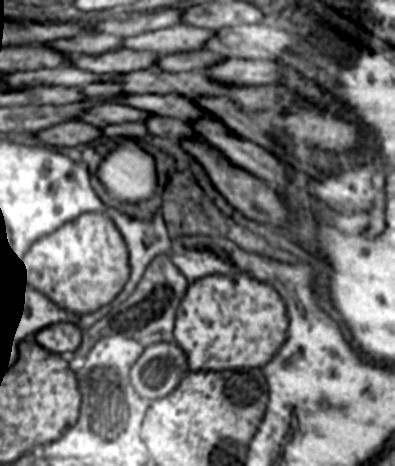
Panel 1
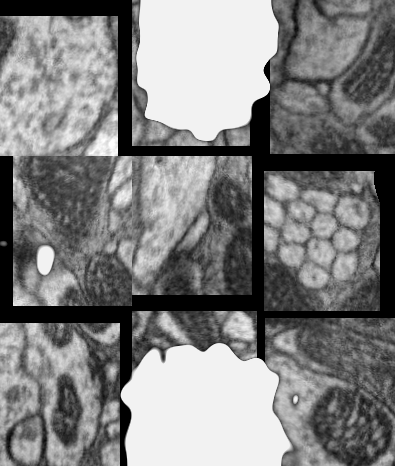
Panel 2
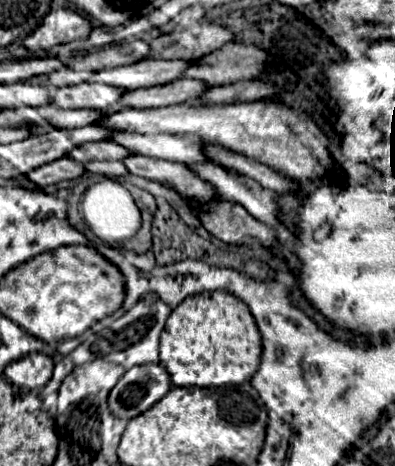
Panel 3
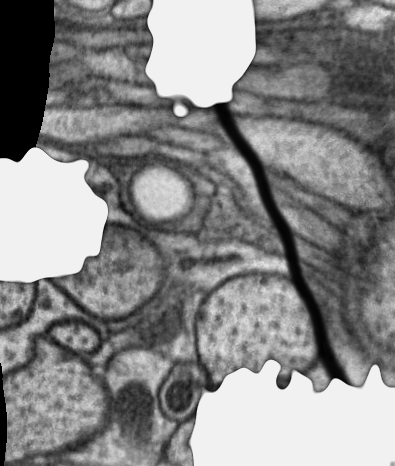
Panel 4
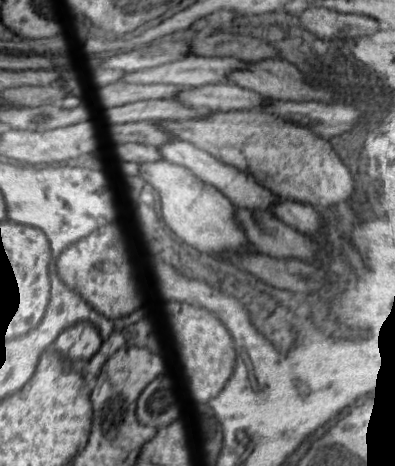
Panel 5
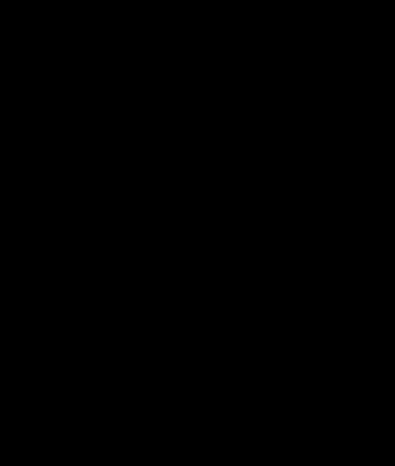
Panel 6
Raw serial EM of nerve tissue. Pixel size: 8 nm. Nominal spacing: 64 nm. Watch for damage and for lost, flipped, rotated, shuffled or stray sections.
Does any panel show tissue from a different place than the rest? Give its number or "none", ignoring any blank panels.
2

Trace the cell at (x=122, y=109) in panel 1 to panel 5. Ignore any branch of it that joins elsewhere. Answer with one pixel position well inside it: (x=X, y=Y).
(x=131, y=152)

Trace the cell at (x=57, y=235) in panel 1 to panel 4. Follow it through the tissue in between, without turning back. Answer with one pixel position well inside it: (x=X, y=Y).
(x=105, y=274)

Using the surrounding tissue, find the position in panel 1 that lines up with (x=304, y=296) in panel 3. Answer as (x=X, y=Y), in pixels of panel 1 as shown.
(x=343, y=299)

